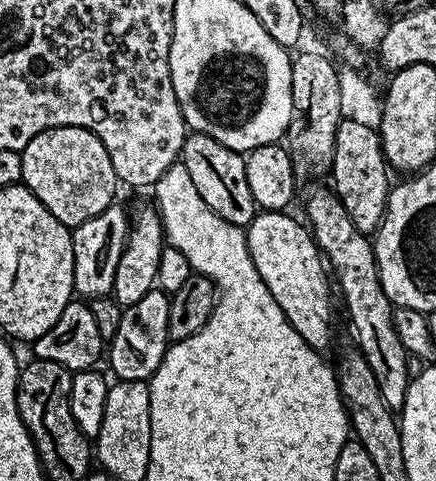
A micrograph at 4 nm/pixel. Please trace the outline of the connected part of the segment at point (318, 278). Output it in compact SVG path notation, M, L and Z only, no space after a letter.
M288 211L257 212L255 219L246 227L250 259L254 259L254 267L258 267L262 283L266 283L270 295L274 295L274 303L282 307L282 315L286 315L290 327L294 327L294 331L298 331L298 335L306 339L309 349L324 351L332 341L332 297L328 294L330 277L326 272L325 258L311 232L303 224L300 226L290 214Z

